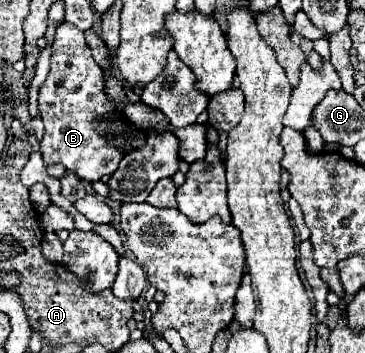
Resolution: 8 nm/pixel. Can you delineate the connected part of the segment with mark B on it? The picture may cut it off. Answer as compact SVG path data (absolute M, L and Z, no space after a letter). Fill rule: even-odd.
M66 20L60 22L56 28L56 38L52 42L50 74L42 84L38 96L40 104L38 108L46 128L44 138L40 142L40 152L44 156L44 164L60 162L64 164L64 168L72 170L78 178L90 182L96 182L106 174L112 174L118 168L118 162L122 160L120 150L106 142L106 130L100 130L100 126L98 128L92 126L92 120L96 116L112 118L112 114L120 110L130 122L134 122L142 130L148 130L148 126L154 126L156 122L168 122L164 114L142 102L132 104L108 100L104 92L106 82L100 74L102 74L100 66L94 62L82 30Z

